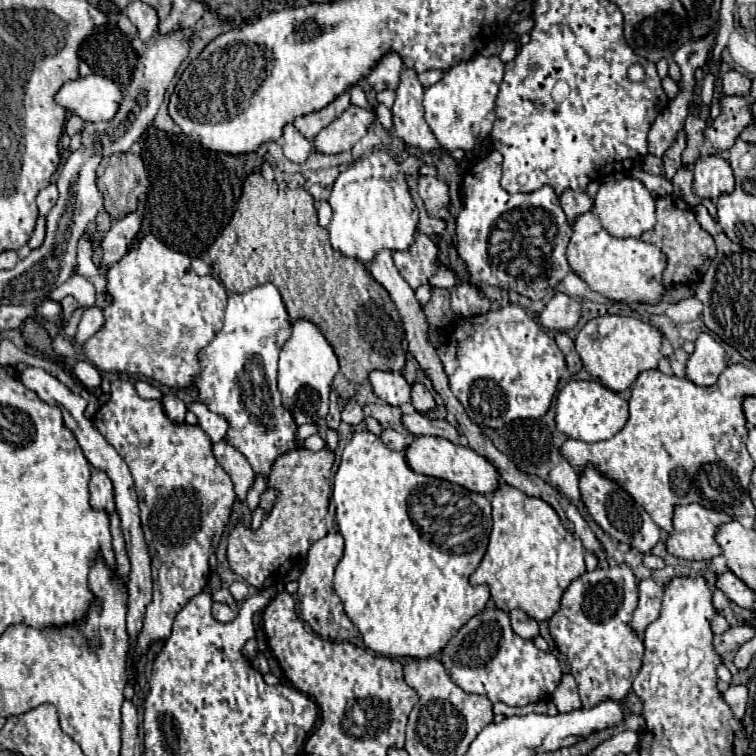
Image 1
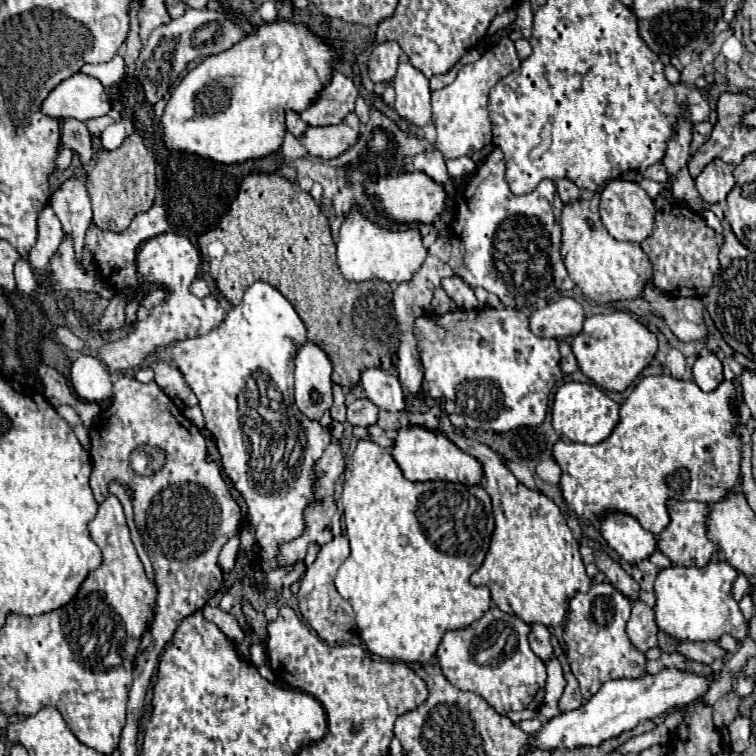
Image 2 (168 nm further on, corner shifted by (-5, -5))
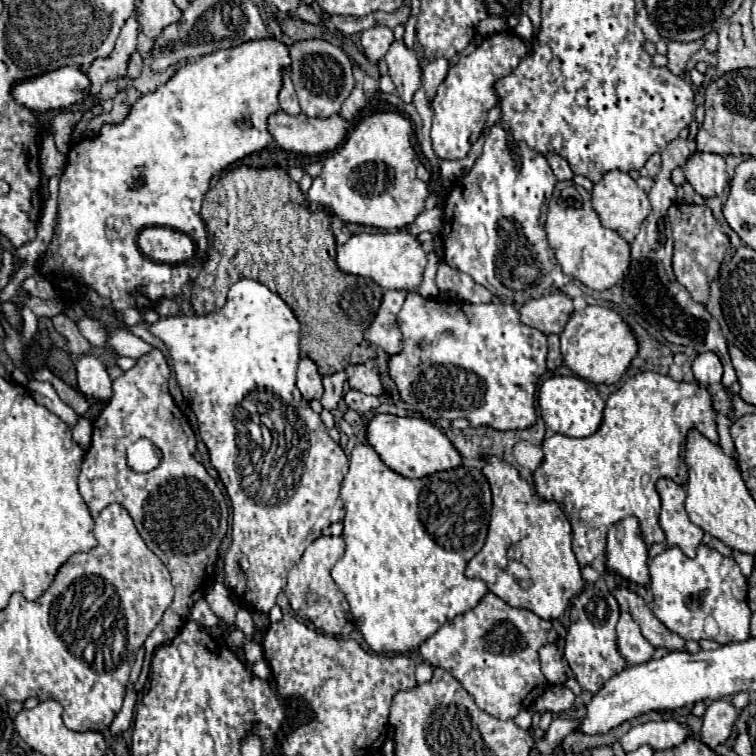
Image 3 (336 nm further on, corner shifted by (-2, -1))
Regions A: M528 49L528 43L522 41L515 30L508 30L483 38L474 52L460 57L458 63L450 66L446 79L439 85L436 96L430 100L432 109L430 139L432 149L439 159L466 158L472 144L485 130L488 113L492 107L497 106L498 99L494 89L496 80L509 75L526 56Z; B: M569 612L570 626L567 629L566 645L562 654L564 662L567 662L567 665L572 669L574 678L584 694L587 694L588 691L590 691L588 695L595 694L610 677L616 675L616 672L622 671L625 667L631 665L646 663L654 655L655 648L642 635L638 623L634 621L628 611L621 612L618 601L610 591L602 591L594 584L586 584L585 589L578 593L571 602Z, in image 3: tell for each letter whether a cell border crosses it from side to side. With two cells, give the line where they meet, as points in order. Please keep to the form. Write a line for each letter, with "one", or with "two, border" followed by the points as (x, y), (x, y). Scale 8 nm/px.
A: one
B: two, border (621, 612), (615, 624), (616, 642), (620, 654), (629, 665)

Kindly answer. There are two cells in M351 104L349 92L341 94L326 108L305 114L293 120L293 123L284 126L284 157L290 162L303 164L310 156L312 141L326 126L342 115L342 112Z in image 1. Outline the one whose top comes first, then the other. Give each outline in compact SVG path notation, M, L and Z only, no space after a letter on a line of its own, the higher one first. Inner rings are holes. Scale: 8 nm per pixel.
M345 92L345 94L339 95L338 98L330 102L326 108L296 118L293 120L293 125L306 140L312 142L318 133L341 116L342 112L344 112L350 104L351 96L349 92Z
M293 123L284 126L282 138L284 138L284 144L281 144L282 150L287 160L298 164L303 164L308 160L313 143L306 140L294 127Z

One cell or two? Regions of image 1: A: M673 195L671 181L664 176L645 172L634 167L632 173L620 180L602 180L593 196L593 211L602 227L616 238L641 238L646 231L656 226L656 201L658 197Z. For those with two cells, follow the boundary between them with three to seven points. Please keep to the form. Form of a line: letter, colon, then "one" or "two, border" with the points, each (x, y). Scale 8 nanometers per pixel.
A: two, border (628, 175), (634, 176), (656, 199)

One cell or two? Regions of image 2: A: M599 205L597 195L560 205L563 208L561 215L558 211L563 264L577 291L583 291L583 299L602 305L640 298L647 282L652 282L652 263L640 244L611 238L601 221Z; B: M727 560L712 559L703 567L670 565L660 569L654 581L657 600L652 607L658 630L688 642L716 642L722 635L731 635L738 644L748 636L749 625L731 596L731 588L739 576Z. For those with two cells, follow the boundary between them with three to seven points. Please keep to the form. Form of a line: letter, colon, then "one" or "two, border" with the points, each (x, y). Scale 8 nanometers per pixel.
A: one
B: one

